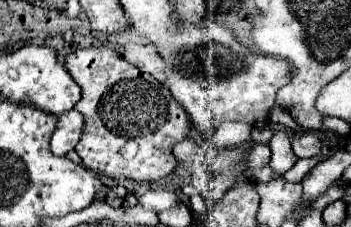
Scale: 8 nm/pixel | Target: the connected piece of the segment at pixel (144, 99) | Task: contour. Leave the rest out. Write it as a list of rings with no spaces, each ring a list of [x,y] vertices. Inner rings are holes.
[[[90,46],[84,50],[76,50],[66,58],[64,68],[82,88],[82,100],[74,106],[84,116],[84,134],[76,146],[76,152],[80,154],[86,168],[114,178],[116,182],[156,182],[176,168],[172,146],[188,138],[190,122],[184,114],[184,108],[176,102],[176,98],[172,98],[172,94],[168,94],[168,88],[164,84],[160,84],[154,76],[140,72],[134,64],[130,64],[108,46]]]

